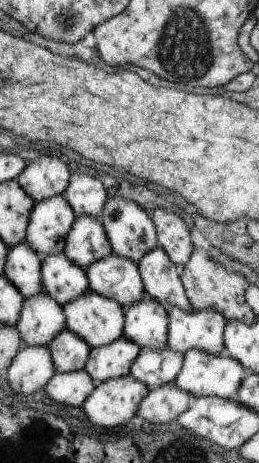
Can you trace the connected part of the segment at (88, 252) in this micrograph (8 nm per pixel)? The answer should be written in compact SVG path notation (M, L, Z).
M77 216L67 236L65 256L86 271L93 263L100 262L111 253L104 222L94 216Z

